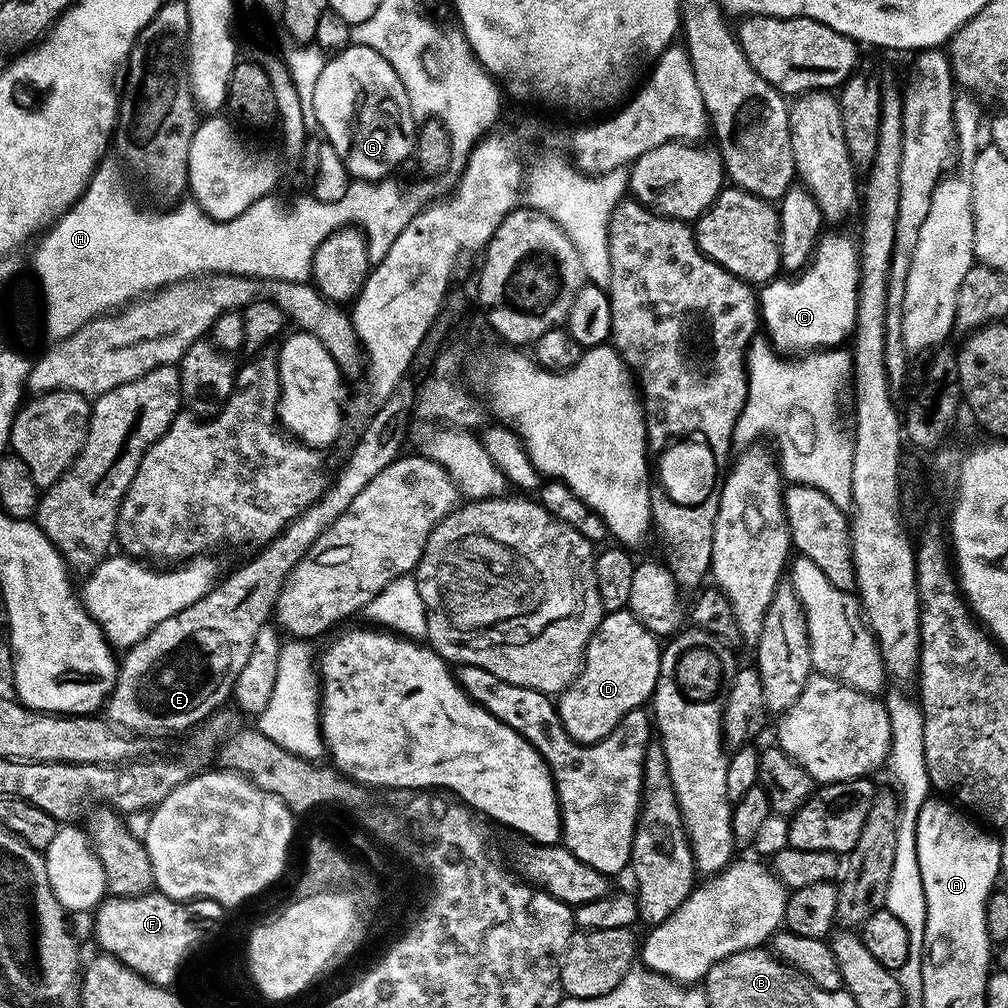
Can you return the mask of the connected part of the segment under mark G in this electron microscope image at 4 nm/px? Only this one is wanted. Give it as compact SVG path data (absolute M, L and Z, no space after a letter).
M357 43L355 46L350 46L344 52L337 52L325 63L324 67L320 69L318 74L318 83L314 90L314 114L318 114L318 122L320 123L319 131L324 132L323 139L328 143L332 149L337 152L344 160L344 165L348 170L349 177L357 180L378 181L384 177L391 177L396 171L395 168L403 162L404 159L413 155L416 146L416 129L418 123L411 116L410 101L407 97L406 90L398 78L398 74L390 66L387 55L375 52L372 48L367 48L366 45Z

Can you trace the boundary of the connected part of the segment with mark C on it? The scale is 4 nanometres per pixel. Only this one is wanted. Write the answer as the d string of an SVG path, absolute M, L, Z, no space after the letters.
M830 232L817 240L816 253L803 272L791 278L769 280L759 289L758 316L763 331L764 328L768 331L767 339L781 353L812 354L817 350L831 350L843 345L855 329L861 252L855 239Z

